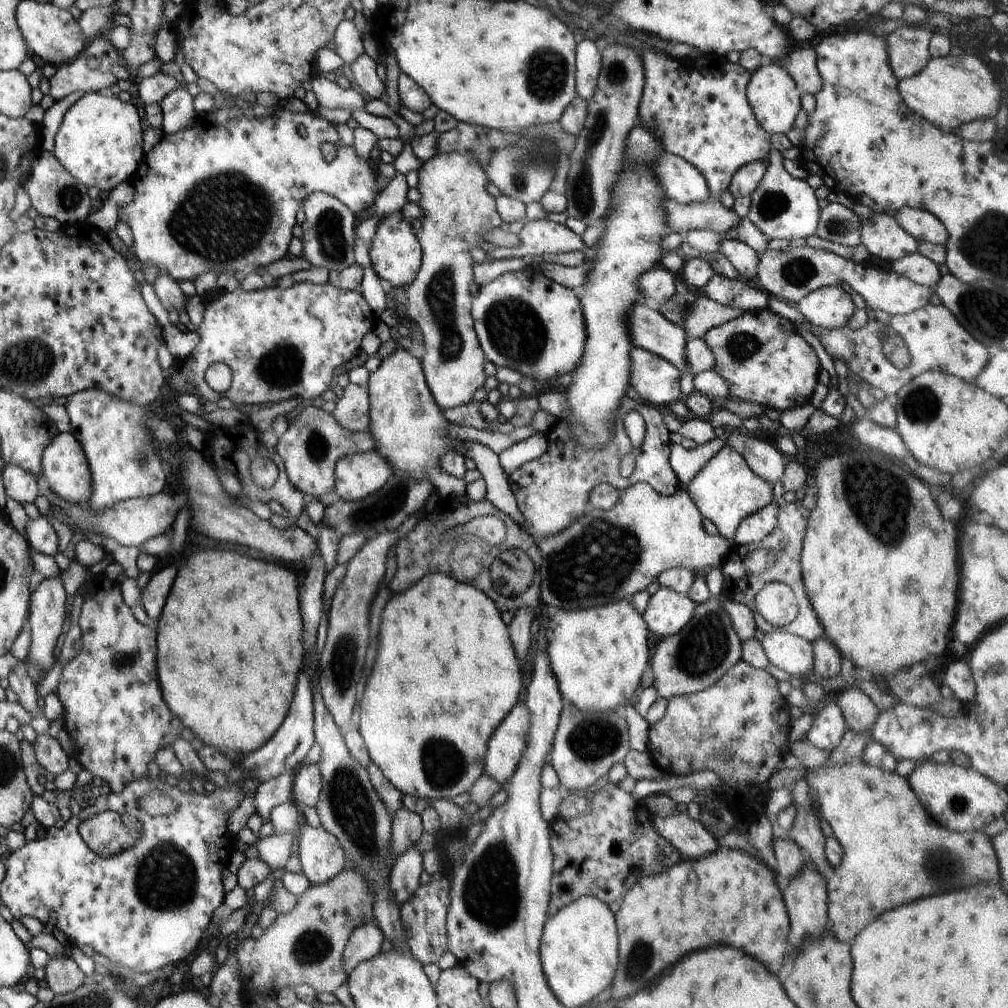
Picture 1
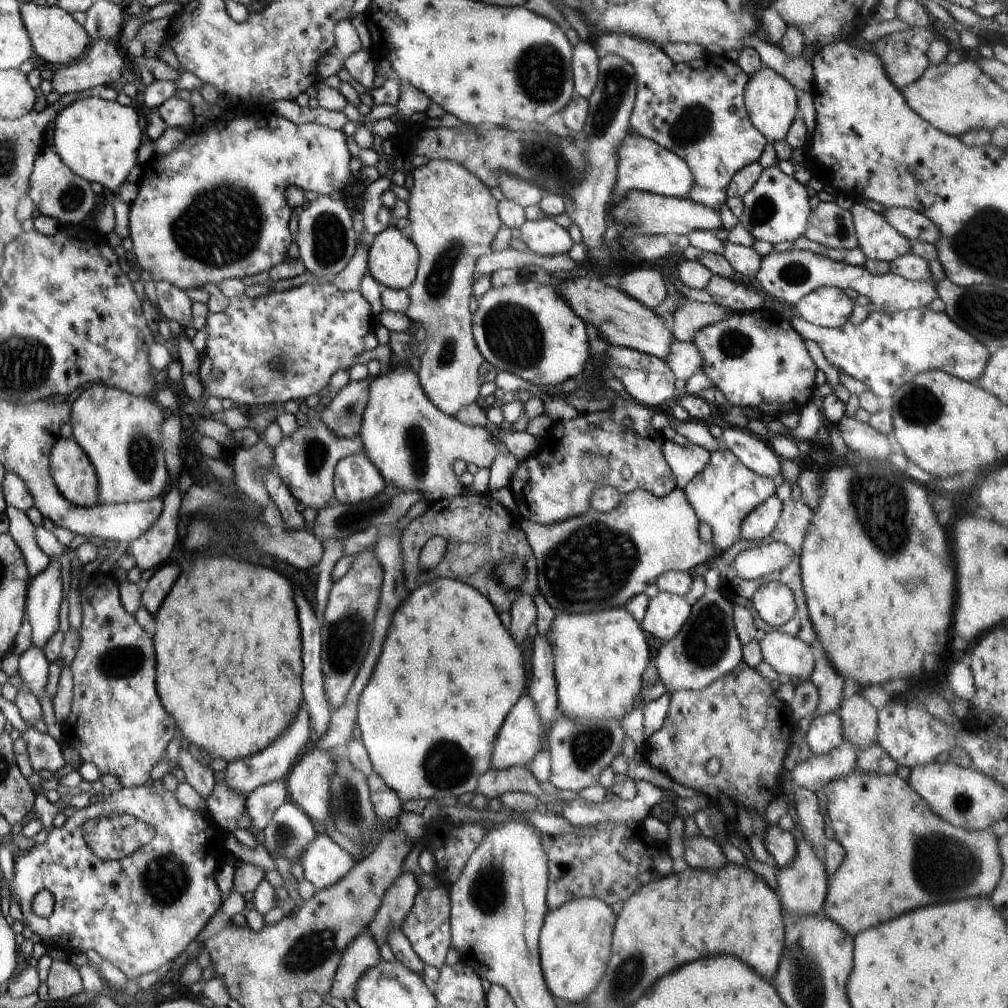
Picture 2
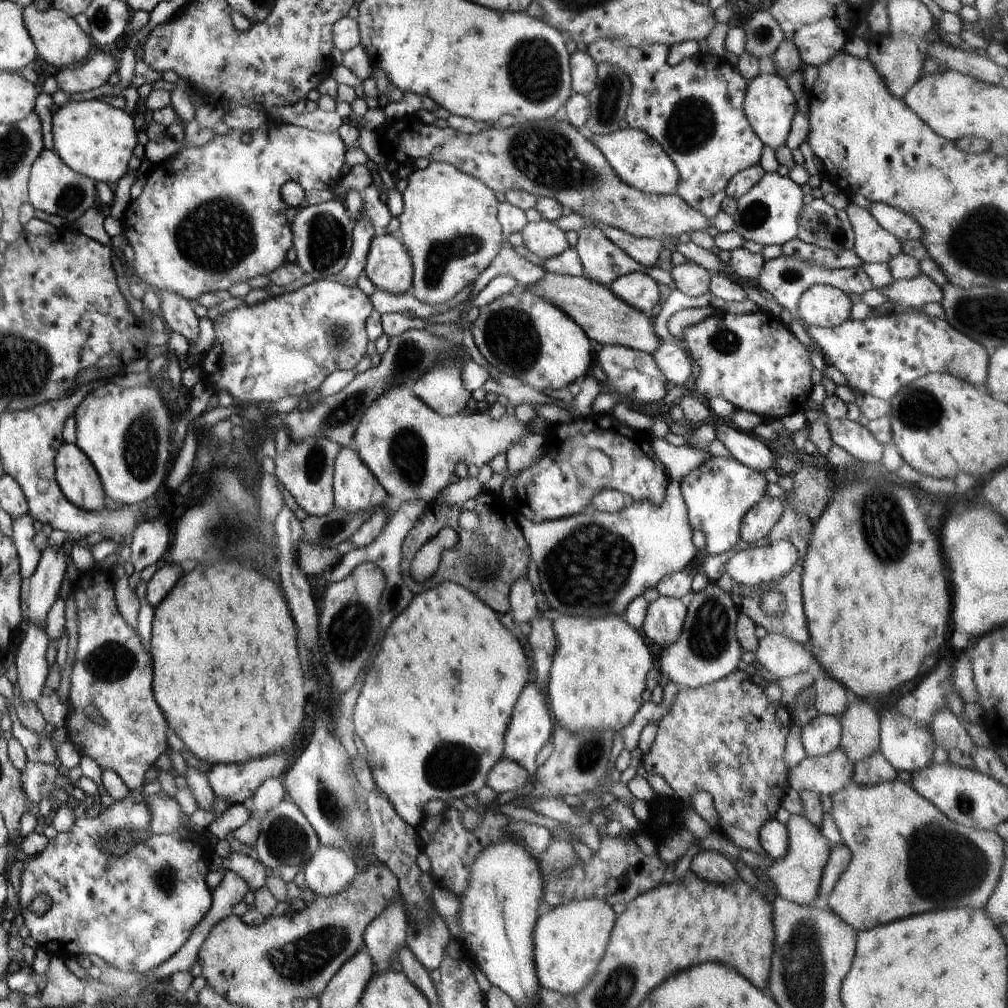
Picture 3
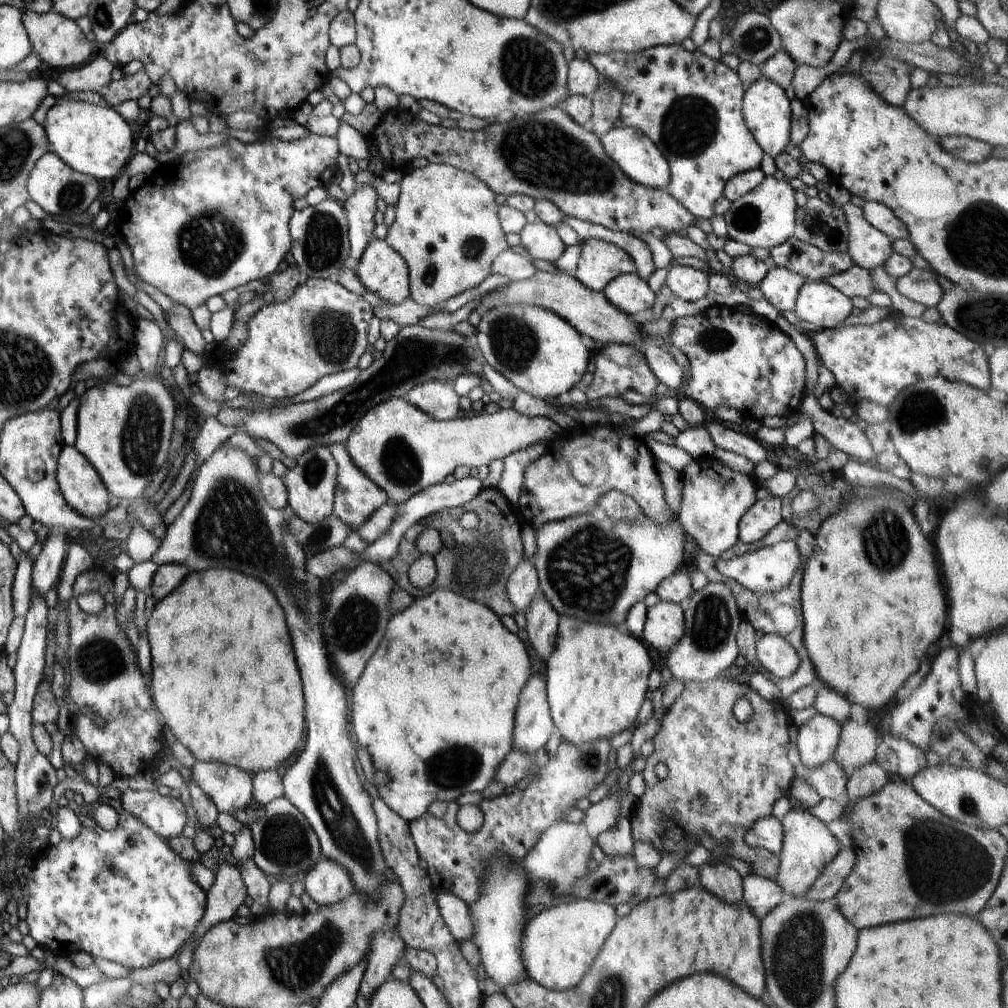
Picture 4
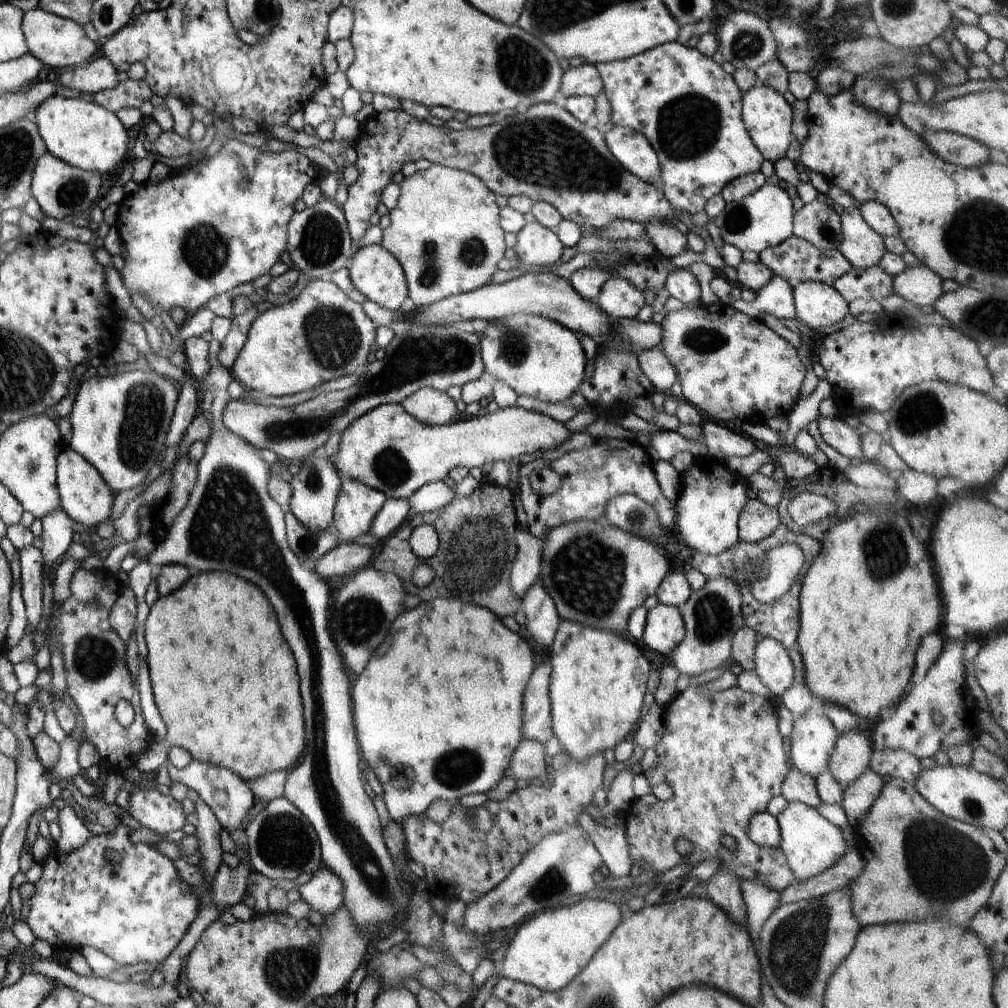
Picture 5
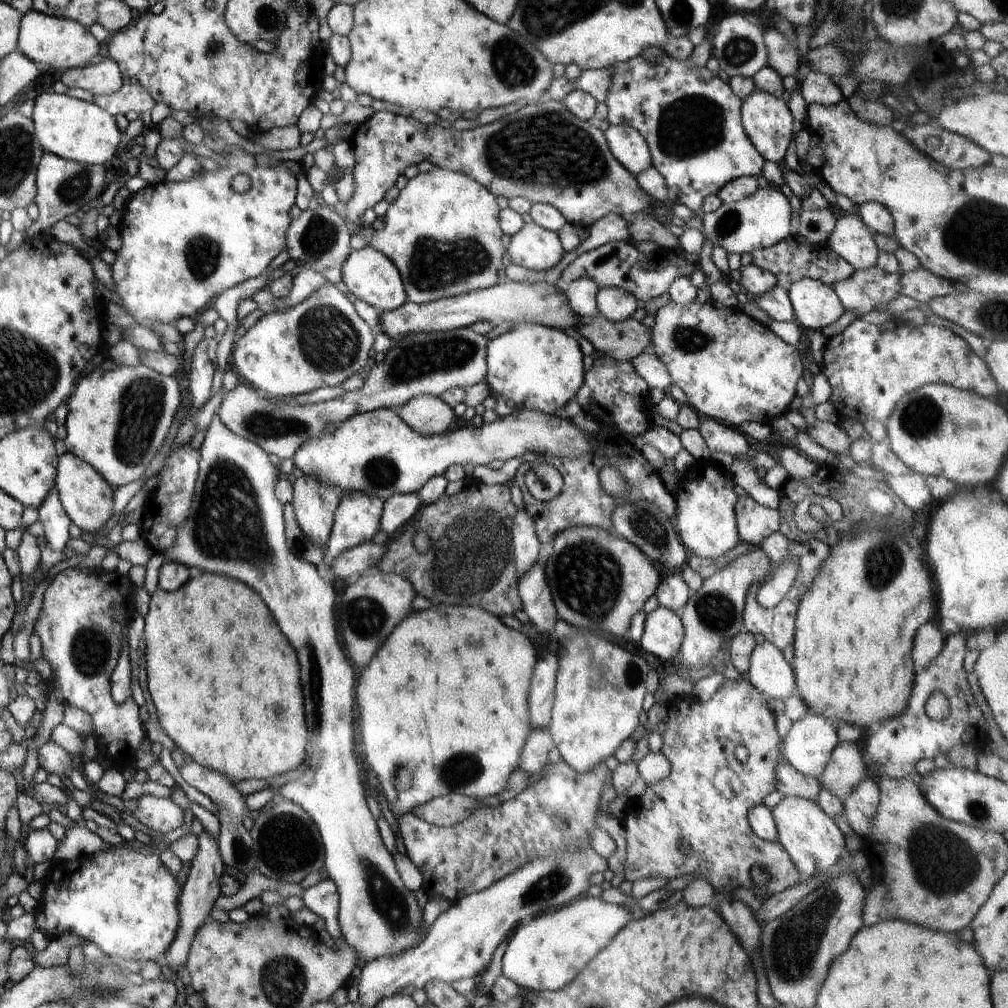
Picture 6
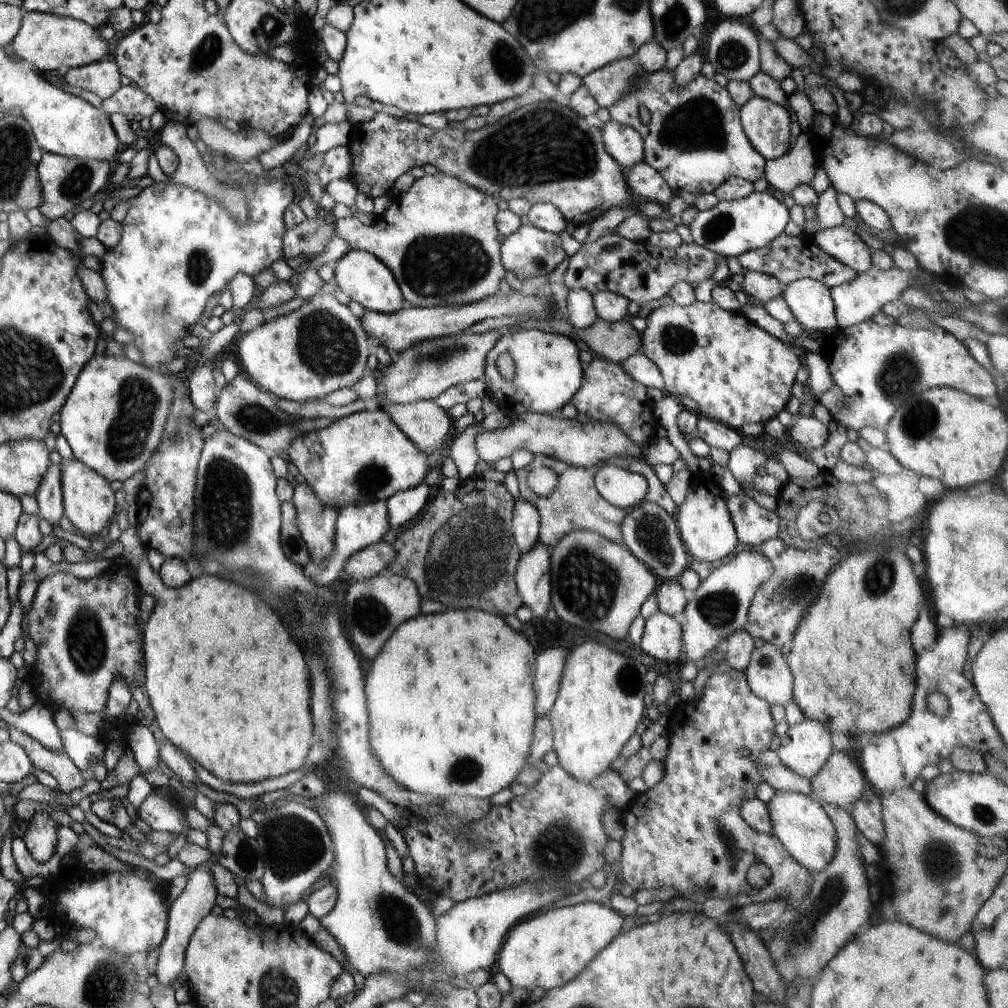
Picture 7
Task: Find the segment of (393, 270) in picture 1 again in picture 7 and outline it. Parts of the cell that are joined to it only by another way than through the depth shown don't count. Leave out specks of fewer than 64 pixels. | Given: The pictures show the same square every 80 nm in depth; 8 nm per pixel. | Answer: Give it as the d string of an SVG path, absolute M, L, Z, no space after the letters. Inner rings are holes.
M350 250L332 265L338 293L342 297L362 304L367 310L380 313L399 312L407 306L390 268L384 266L376 256L364 250Z

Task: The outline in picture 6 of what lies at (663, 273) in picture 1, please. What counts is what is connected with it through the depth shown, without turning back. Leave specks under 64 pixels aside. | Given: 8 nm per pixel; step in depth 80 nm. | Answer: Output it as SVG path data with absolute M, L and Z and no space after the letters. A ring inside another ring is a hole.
M615 287L600 289L597 293L597 311L608 321L624 321L637 310L637 299Z

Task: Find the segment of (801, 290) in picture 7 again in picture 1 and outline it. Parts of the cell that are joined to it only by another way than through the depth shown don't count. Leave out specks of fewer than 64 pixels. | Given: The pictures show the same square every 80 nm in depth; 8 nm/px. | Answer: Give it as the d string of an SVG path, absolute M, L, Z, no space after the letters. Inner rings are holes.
M838 287L816 289L797 302L796 308L820 329L839 329L849 324L857 309L848 293Z

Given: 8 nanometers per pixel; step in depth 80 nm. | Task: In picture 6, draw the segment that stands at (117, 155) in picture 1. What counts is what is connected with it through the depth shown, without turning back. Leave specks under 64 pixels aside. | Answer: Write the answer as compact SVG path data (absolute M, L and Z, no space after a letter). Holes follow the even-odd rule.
M38 92L31 102L35 136L45 153L80 164L108 166L121 143L121 131L113 117L95 103L72 98L65 93Z

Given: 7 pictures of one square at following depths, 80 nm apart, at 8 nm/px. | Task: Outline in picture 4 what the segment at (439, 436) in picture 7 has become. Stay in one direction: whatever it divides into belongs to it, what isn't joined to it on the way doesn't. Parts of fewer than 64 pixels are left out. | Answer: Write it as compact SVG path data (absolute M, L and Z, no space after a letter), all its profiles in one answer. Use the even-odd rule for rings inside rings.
M428 381L409 390L405 398L437 421L455 419L460 412L460 397L454 392L453 385L454 382Z

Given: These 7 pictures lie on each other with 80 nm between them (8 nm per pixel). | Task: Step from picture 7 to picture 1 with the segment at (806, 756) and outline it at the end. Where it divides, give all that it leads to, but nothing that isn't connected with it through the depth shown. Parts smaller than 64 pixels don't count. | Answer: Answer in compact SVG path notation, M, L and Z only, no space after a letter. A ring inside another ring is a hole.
M838 703L821 705L818 716L814 717L811 727L807 730L807 740L816 748L830 753L842 740L847 726L843 712Z

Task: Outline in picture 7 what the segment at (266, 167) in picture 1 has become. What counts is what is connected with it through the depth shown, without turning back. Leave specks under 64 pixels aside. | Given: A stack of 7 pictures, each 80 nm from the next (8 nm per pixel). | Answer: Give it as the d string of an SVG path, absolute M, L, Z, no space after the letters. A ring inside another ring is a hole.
M277 174L258 178L250 175L246 176L245 182L228 182L228 186L242 188L244 192L242 196L246 198L248 208L248 220L244 224L240 224L222 204L188 186L154 182L134 198L121 223L122 238L114 248L107 249L107 256L104 256L104 261L100 261L103 270L99 274L103 276L108 292L104 302L114 310L116 325L134 336L133 344L142 354L143 368L163 374L160 364L177 358L178 346L183 346L182 338L186 334L190 335L190 328L200 323L210 296L226 290L227 284L238 273L252 278L260 270L271 268L275 261L283 259L283 238L287 231L284 212L293 203L294 190L290 184L282 182L282 177Z

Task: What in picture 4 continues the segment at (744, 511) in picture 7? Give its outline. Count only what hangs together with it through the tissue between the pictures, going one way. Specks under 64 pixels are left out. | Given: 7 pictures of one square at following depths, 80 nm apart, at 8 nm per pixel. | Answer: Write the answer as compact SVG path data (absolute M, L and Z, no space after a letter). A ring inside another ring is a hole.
M780 497L757 500L740 519L739 540L747 545L758 542L782 520Z

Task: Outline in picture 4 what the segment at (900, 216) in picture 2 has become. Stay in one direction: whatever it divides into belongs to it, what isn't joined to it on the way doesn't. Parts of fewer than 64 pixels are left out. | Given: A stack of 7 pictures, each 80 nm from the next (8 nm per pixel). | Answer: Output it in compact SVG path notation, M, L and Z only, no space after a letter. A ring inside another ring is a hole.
M865 201L861 208L864 218L880 232L883 232L888 238L906 239L908 229L906 225L895 215L890 207L878 201Z

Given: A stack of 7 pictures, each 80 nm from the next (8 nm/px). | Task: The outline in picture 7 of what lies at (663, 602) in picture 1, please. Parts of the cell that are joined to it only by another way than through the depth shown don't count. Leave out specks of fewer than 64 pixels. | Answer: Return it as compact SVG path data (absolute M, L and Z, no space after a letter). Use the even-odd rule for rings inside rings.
M658 611L646 619L639 648L669 663L682 661L683 629L672 616Z

